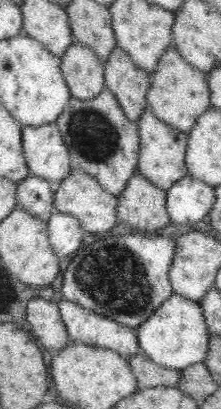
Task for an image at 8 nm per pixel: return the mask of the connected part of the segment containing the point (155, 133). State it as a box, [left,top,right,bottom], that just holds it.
[136,109,188,190]

